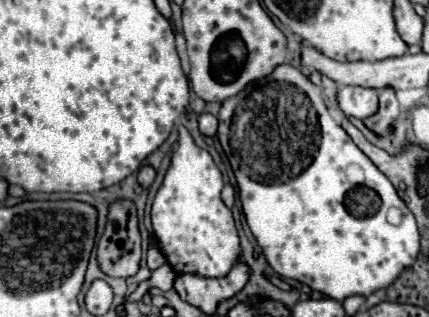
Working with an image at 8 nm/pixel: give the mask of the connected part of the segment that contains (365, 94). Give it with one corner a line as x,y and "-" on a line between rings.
346,86
338,92
338,104
346,116
366,118
378,110
378,92
374,88

